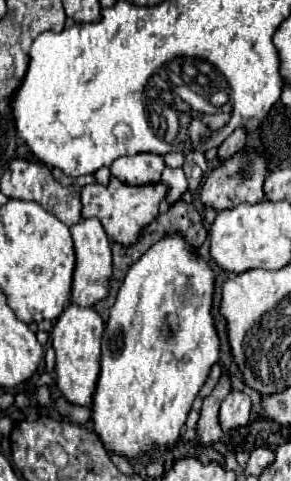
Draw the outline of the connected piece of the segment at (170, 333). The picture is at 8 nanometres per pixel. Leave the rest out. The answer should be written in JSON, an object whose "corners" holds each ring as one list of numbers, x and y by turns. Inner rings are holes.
{"corners":[[179,234,153,244,129,268,105,326,101,372,91,404,93,432,109,454,141,458,155,446,171,448,179,440,191,404,205,384,211,366,219,360,219,338,211,320,213,280,215,274,209,264,193,254]]}

